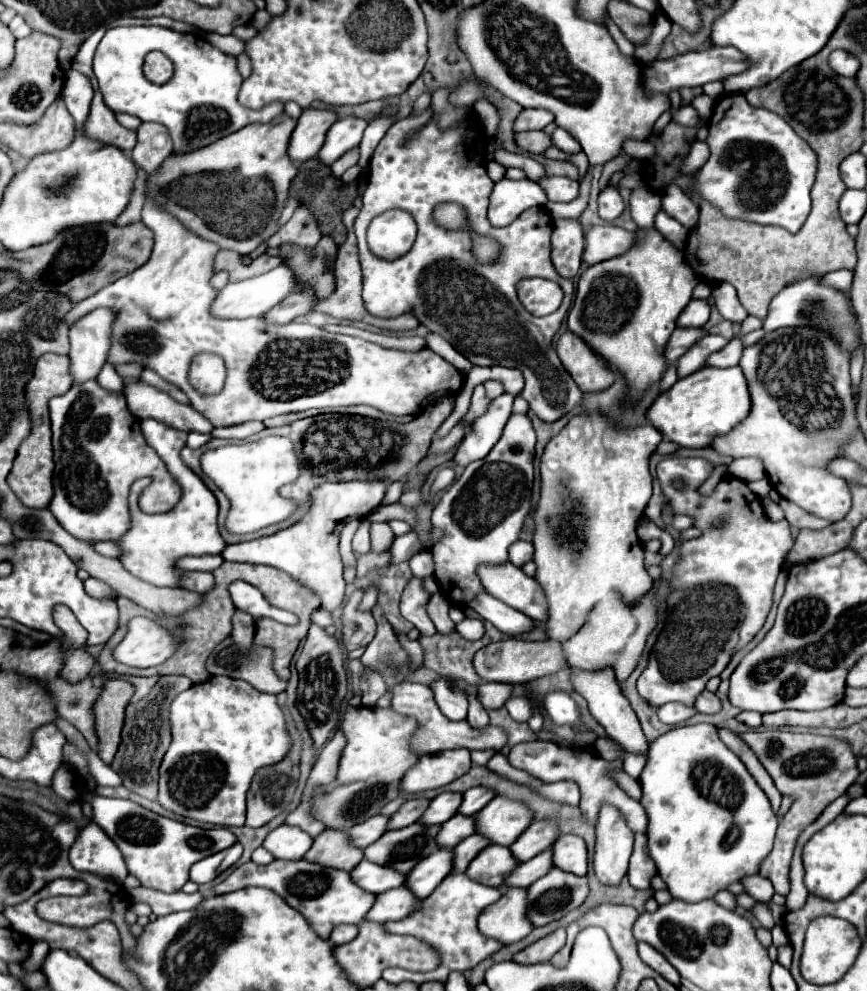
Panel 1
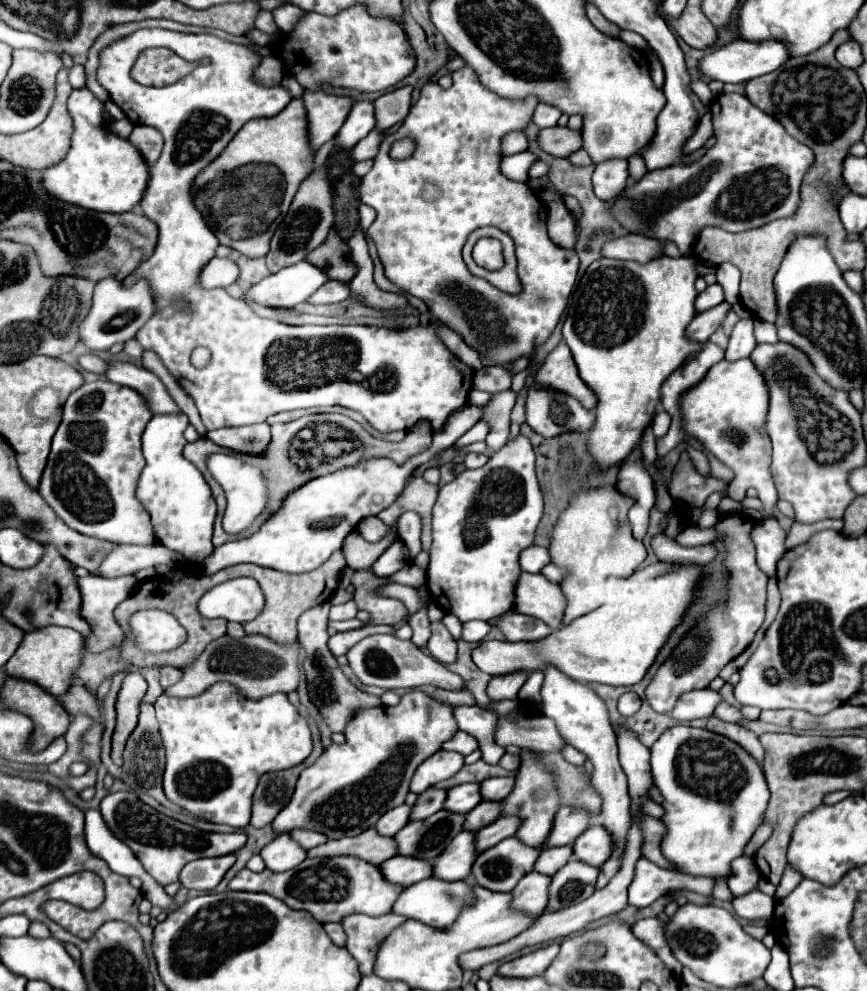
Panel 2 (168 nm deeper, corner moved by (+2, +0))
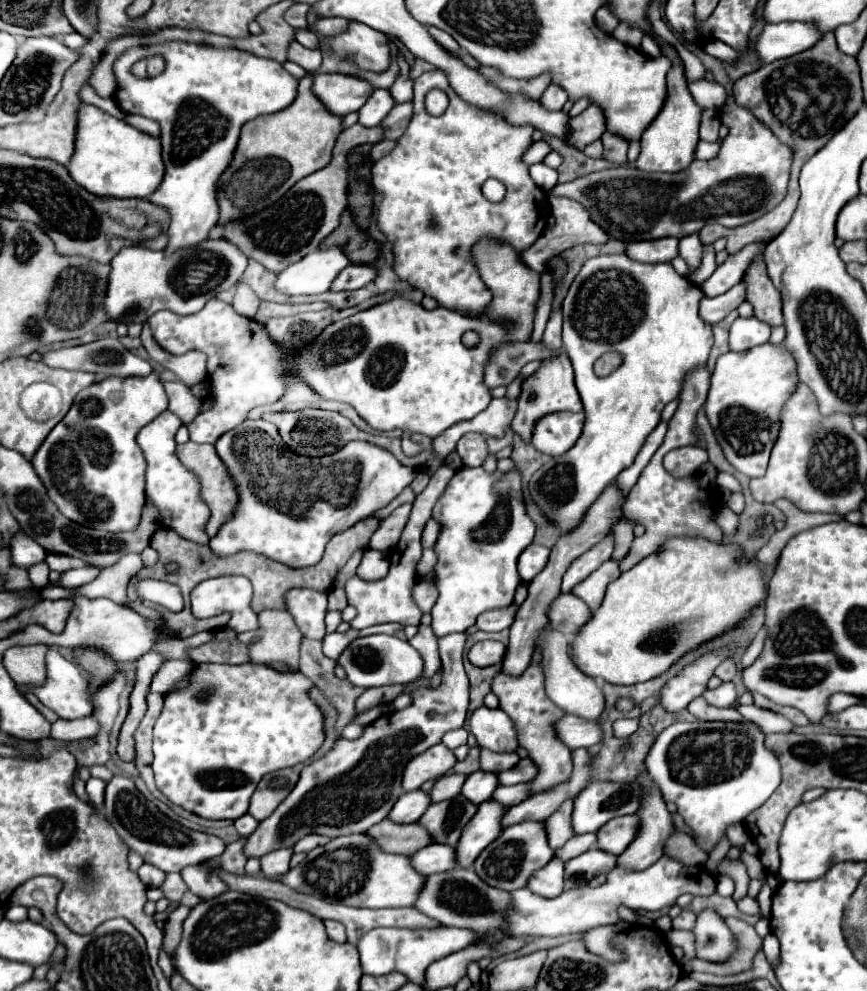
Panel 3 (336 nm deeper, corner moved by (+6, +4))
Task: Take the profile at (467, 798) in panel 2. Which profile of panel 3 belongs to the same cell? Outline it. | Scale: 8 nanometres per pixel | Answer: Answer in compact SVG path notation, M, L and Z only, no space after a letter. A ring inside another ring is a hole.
M486 771L472 773L462 787L462 795L468 801L474 801L476 805L488 801L492 797L492 793L496 791L496 787L500 785L500 781L496 781L496 777L498 777L498 773L486 773Z

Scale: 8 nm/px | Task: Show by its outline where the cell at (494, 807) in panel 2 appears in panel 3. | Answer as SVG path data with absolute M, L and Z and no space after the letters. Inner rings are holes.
M520 783L520 785L512 785L512 787L498 787L492 799L506 805L506 807L512 807L512 805L518 805L524 799L528 799L530 789L532 789L532 783Z

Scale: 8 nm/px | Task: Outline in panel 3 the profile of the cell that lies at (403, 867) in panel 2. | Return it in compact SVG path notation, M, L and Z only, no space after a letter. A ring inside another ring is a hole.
M428 845L420 849L416 855L412 855L412 865L418 873L444 873L448 869L458 867L456 863L456 849L448 845Z

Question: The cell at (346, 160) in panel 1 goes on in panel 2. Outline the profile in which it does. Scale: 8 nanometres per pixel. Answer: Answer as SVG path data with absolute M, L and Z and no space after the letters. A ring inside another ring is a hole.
M370 131L362 141L358 141L358 143L352 147L352 151L350 151L352 161L374 159L376 153L378 153L380 141L382 141L382 133L380 133L380 131Z

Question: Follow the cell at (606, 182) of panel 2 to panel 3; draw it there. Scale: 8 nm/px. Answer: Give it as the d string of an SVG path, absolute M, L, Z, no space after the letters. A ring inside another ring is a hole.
M606 131L602 135L604 143L604 159L612 163L626 163L626 151L628 151L628 141L616 133Z

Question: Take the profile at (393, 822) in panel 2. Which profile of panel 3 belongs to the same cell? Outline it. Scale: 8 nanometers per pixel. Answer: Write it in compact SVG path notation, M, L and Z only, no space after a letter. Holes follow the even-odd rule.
M422 789L404 793L396 801L388 817L396 823L416 823L424 815L424 809L428 809L428 803L432 803L430 795Z

